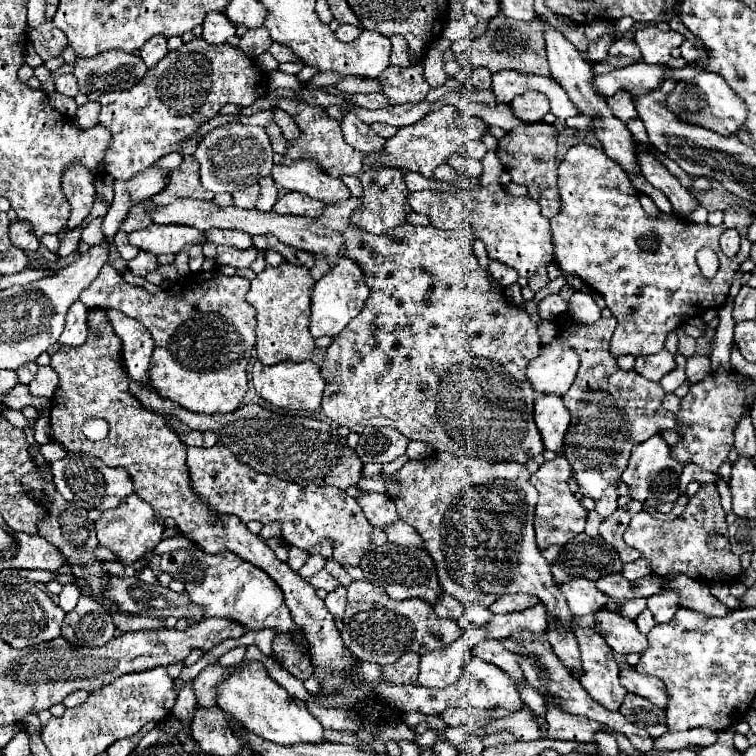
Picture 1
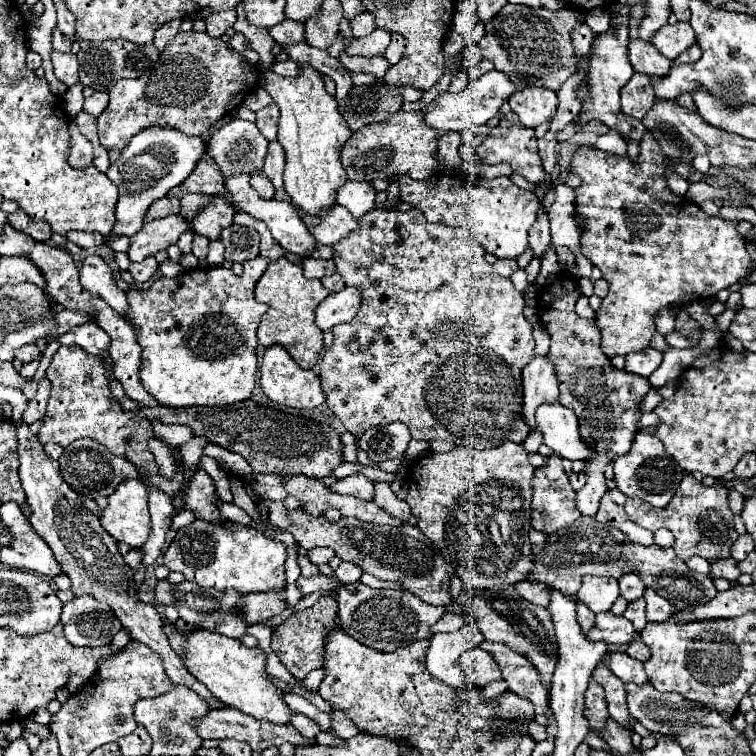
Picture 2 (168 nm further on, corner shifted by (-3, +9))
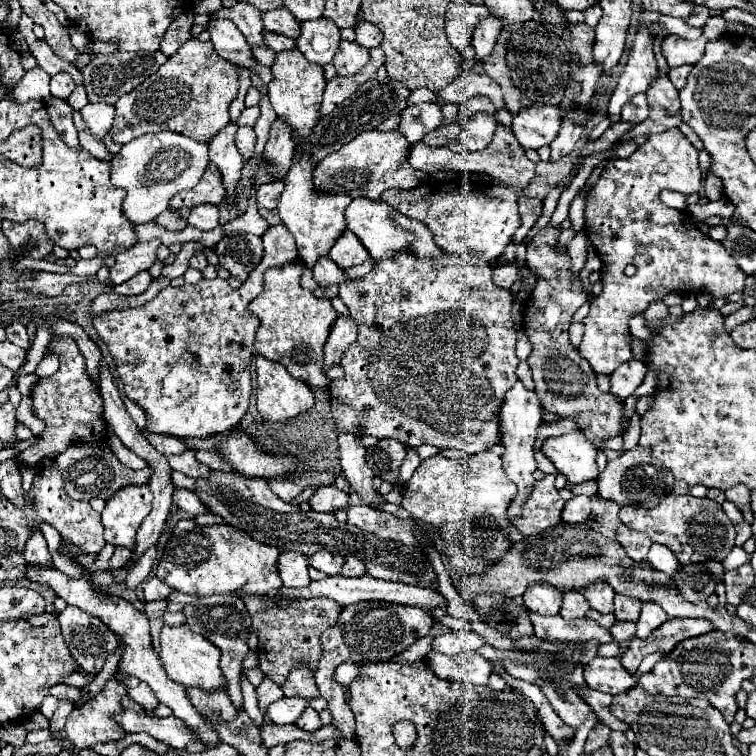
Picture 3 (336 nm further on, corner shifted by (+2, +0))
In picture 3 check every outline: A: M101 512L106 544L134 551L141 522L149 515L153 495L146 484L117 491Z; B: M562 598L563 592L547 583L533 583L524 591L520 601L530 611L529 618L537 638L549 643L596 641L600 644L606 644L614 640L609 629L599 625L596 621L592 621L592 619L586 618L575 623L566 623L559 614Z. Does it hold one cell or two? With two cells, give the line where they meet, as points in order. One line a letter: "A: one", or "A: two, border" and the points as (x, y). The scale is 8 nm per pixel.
A: one
B: two, border (530, 612), (544, 615), (558, 614)

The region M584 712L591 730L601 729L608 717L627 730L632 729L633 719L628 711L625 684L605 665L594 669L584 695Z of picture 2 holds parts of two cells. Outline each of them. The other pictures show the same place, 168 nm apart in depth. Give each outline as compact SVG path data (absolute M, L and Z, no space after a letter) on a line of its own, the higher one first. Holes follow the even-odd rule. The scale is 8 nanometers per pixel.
M599 663L591 679L598 682L605 692L609 717L613 718L627 730L632 729L633 719L628 711L625 684L605 665Z
M594 679L589 680L588 688L584 695L584 712L591 730L597 732L608 719L608 709L605 692Z

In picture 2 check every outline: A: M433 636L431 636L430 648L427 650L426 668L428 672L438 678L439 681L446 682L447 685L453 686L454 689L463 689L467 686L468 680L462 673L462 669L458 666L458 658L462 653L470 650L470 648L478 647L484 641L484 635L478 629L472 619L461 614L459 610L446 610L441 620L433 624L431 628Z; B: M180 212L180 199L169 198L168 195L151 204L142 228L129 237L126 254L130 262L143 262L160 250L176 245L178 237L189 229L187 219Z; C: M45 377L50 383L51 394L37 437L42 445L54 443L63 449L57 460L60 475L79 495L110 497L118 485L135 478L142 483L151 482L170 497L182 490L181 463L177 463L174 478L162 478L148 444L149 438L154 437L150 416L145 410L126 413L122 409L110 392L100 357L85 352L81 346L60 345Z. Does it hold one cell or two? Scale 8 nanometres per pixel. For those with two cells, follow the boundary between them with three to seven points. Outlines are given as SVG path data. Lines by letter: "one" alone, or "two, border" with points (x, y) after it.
A: two, border (467, 619), (462, 627), (453, 631), (433, 634)
B: two, border (179, 215), (166, 215), (145, 222)
C: two, border (63, 449), (75, 439), (89, 437), (112, 453), (123, 455), (138, 470), (139, 477)

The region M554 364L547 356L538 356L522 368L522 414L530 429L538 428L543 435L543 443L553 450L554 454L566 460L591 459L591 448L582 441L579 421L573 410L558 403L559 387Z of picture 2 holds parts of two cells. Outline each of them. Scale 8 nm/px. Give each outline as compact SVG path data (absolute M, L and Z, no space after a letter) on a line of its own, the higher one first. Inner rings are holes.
M538 356L530 360L522 368L522 414L530 429L537 428L535 418L539 406L544 403L554 403L559 396L557 375L554 373L554 364L549 362L547 356Z
M544 403L538 407L535 418L542 432L543 443L554 454L566 460L591 459L591 448L582 441L579 421L573 410L558 403Z

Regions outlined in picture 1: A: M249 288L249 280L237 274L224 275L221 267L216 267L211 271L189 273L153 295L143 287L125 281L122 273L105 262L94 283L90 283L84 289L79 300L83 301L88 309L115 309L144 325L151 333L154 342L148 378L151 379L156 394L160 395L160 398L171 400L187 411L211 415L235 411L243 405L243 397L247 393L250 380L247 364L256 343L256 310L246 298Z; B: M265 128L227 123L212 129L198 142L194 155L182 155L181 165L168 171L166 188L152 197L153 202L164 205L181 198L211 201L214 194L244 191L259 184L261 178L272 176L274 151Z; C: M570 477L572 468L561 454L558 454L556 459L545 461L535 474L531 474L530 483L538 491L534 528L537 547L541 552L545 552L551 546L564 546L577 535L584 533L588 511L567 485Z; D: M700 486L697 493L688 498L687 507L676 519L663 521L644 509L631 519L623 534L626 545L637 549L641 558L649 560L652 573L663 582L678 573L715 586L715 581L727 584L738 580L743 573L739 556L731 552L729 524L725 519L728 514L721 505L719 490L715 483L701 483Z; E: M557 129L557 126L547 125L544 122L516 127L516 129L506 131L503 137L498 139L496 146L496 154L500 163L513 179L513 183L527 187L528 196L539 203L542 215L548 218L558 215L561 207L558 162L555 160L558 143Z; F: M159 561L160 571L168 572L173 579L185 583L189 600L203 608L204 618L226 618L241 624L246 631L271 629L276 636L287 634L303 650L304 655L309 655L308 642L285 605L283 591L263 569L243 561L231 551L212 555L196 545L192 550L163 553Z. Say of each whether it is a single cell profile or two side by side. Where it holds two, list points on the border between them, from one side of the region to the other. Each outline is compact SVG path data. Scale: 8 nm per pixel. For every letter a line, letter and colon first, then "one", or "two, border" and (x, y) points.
A: one
B: two, border (194, 155), (199, 166), (198, 174), (201, 185), (213, 194)
C: one
D: one
E: one
F: one

